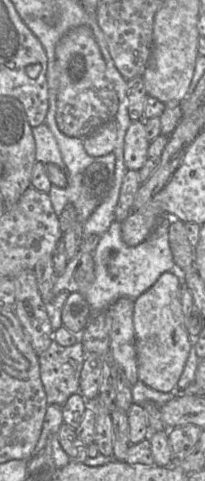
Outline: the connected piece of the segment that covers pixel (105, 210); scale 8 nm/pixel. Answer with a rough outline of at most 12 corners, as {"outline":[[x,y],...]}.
{"outline":[[124,138],[113,151],[114,185],[83,223],[84,238],[103,235],[115,221],[123,177]]}

